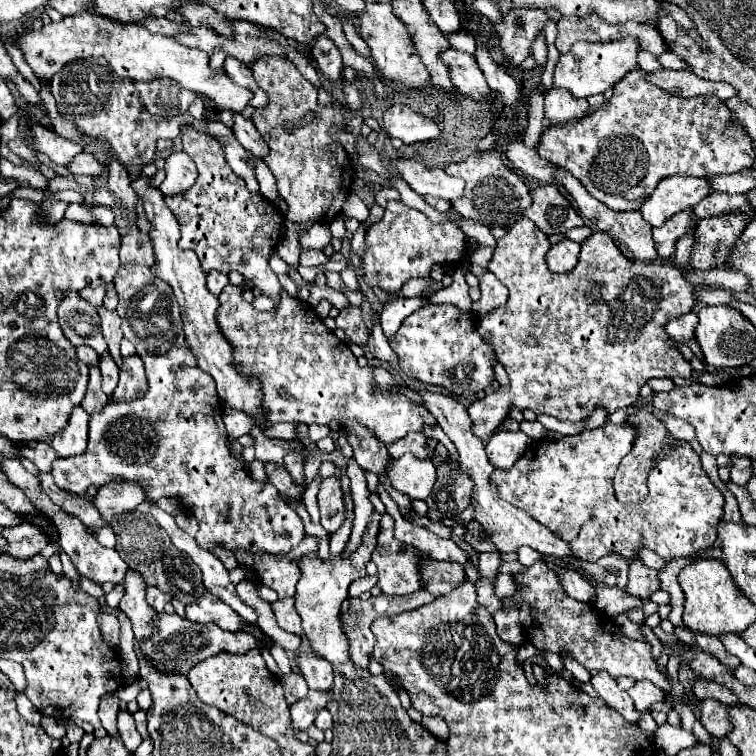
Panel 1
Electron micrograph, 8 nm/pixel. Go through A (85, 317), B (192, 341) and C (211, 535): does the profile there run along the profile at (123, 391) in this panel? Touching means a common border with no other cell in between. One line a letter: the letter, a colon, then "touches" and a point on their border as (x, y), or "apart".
A: apart
B: apart
C: touches (145, 378)

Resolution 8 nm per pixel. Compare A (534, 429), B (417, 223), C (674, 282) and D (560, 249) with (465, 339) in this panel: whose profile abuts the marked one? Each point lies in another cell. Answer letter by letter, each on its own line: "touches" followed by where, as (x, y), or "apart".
A: apart
B: apart
C: touches (483, 339)
D: apart

